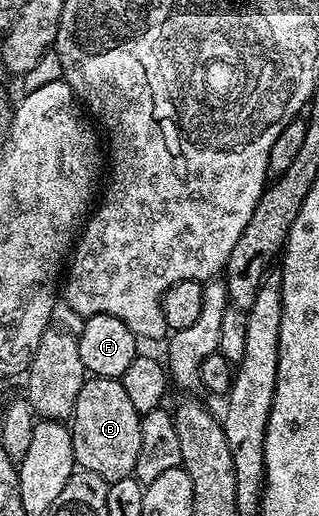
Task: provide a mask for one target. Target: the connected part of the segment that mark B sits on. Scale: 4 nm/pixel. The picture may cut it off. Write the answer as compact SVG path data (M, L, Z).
M87 378L68 423L75 464L83 471L96 473L107 484L133 476L136 457L140 457L141 424L142 416L132 409L121 379Z

